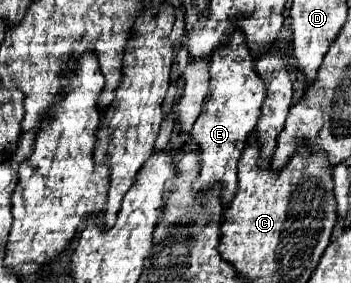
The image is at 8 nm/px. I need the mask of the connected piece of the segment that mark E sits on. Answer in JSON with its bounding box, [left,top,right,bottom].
[191,29,265,207]

